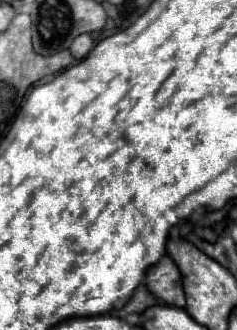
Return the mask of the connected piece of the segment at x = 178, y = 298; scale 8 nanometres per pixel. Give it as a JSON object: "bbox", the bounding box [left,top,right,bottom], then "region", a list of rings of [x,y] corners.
{"bbox":[146,255,186,307],"region":[[[164,255],[156,265],[152,265],[152,269],[148,269],[146,287],[156,299],[164,301],[166,305],[172,305],[172,307],[186,305],[180,271],[168,255]]]}

